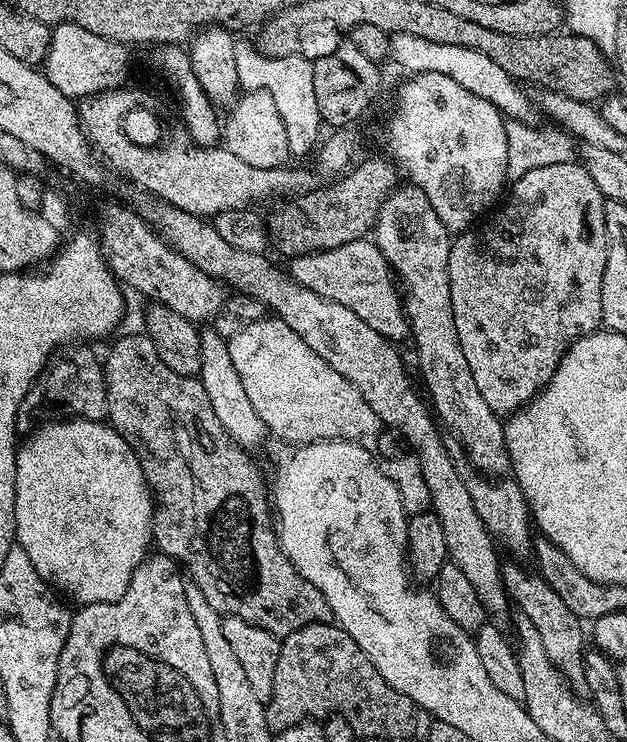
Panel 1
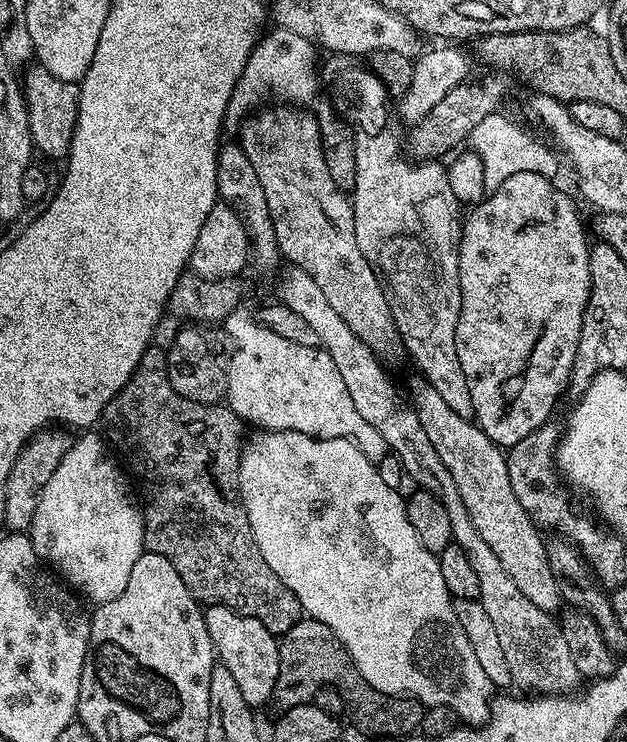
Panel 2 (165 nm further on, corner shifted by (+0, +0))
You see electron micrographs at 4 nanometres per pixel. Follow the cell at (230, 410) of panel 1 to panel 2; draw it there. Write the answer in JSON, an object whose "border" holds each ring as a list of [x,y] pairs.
{"border":[[[275,430],[257,431],[257,436],[247,437],[240,454],[240,499],[244,501],[244,509],[250,522],[250,530],[256,539],[258,550],[286,582],[286,586],[298,598],[305,617],[330,626],[330,630],[342,642],[342,646],[350,654],[356,668],[374,686],[374,690],[382,690],[382,694],[406,696],[409,700],[417,700],[429,708],[450,706],[454,710],[457,721],[468,726],[485,724],[492,714],[494,685],[486,678],[486,670],[482,670],[482,662],[478,662],[474,649],[470,646],[470,638],[466,638],[466,630],[458,622],[458,614],[454,614],[454,597],[446,590],[446,582],[442,579],[440,557],[435,552],[426,550],[422,542],[418,542],[418,534],[414,534],[414,526],[408,517],[408,506],[405,497],[399,496],[397,489],[382,480],[377,465],[350,438],[343,440],[318,440],[315,436],[307,436],[301,432],[277,432]]]}

